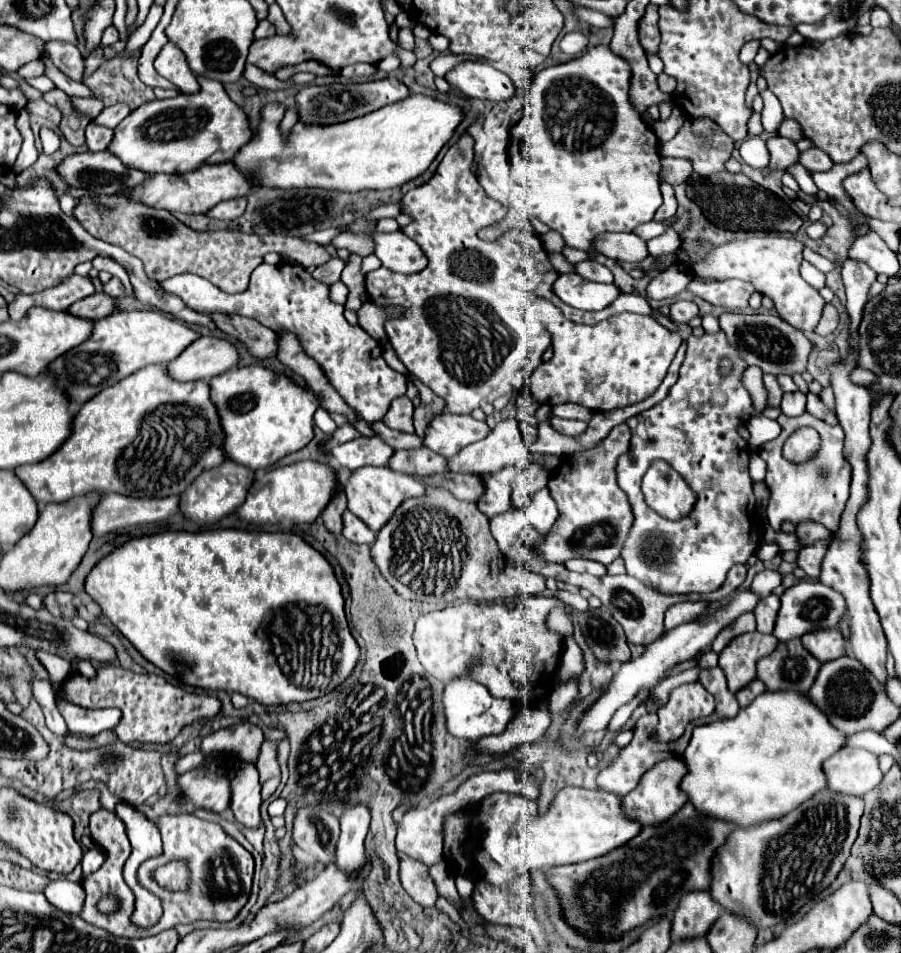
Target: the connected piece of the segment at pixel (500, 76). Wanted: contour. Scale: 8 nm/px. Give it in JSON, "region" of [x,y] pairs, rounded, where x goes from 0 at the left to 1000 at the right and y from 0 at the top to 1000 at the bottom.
{"region":[[[536,64],[512,66],[503,75],[498,75],[494,83],[518,102],[563,106],[572,100],[572,89],[565,79]]]}

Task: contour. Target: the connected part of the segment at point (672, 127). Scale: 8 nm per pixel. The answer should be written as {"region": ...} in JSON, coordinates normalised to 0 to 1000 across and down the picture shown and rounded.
{"region":[[[747,112],[747,119],[745,119],[745,123],[740,127],[727,127],[725,129],[725,137],[729,140],[729,144],[734,148],[743,148],[743,146],[747,146],[751,142],[758,127],[760,127],[760,119],[754,112]]]}

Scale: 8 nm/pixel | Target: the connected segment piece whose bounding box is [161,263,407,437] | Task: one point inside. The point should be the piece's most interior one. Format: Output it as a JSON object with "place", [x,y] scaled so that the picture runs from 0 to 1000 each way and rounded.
{"place":[316,312]}

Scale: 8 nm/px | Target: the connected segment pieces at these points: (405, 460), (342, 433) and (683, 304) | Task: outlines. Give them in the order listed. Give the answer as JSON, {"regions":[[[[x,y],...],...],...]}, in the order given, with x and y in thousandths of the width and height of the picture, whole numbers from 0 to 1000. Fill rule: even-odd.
{"regions":[[[[474,469],[456,473],[438,473],[432,482],[432,492],[450,498],[483,498],[494,496],[496,482],[476,473]]],[[[381,446],[381,448],[374,448],[372,454],[370,454],[370,465],[383,465],[383,463],[390,463],[394,459],[401,459],[390,446]]],[[[751,316],[751,318],[745,320],[745,331],[743,331],[743,335],[745,335],[747,339],[751,339],[751,341],[765,339],[765,337],[771,335],[771,333],[776,333],[776,322],[774,322],[774,318],[769,318],[769,316]]]]}

